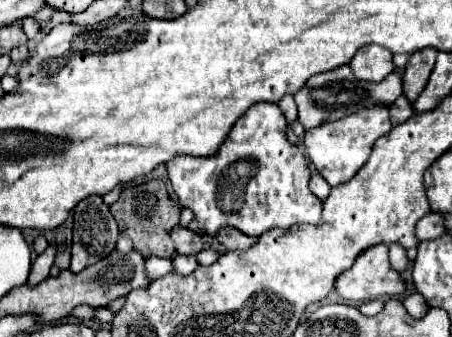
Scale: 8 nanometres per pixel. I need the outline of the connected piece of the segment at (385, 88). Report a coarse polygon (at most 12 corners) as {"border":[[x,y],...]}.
{"border":[[349,65],[315,75],[295,95],[305,129],[403,93],[397,73],[361,81]]}

